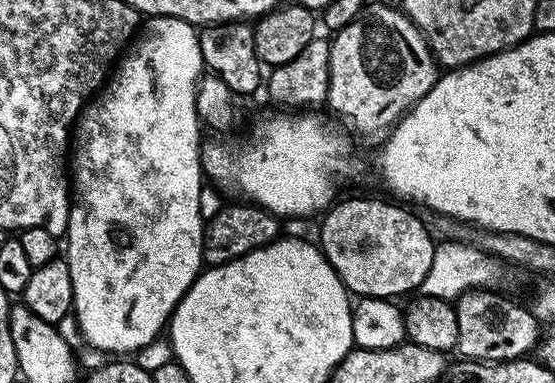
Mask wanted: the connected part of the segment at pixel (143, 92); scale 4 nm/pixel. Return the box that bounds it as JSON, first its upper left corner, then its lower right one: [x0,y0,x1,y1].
[65,17,205,356]

